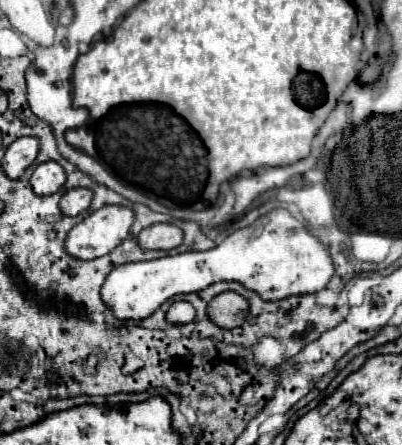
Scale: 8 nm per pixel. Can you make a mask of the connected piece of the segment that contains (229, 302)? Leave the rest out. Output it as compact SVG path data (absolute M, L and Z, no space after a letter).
M235 291L219 293L209 305L211 321L217 323L219 327L225 327L225 329L233 329L233 327L243 325L247 313L249 313L249 301Z

